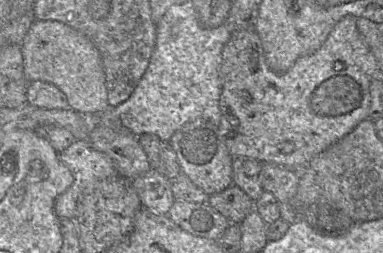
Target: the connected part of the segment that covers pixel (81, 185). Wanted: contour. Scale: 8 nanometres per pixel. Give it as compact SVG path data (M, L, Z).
M75 140L60 152L59 159L71 171L74 181L55 200L55 213L59 218L75 219L81 199L89 194L97 183L118 175L118 172L109 156L81 140Z

